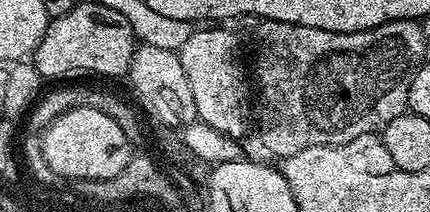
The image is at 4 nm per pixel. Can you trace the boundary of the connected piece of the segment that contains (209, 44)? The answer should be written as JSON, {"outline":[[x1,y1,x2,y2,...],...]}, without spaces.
{"outline":[[196,27,193,28,190,39,186,39,186,43,182,43,179,49,180,62,182,63,182,71,186,71,186,80,190,82,190,92,194,94,194,107,196,108,196,116,199,120,204,121,210,127,214,127,214,131,218,131,227,137,234,137,237,139,243,138,243,133,250,129,250,97,248,101,248,85,250,89,250,81,244,78,244,65,240,62,240,41,228,29,220,29,224,27]]}

